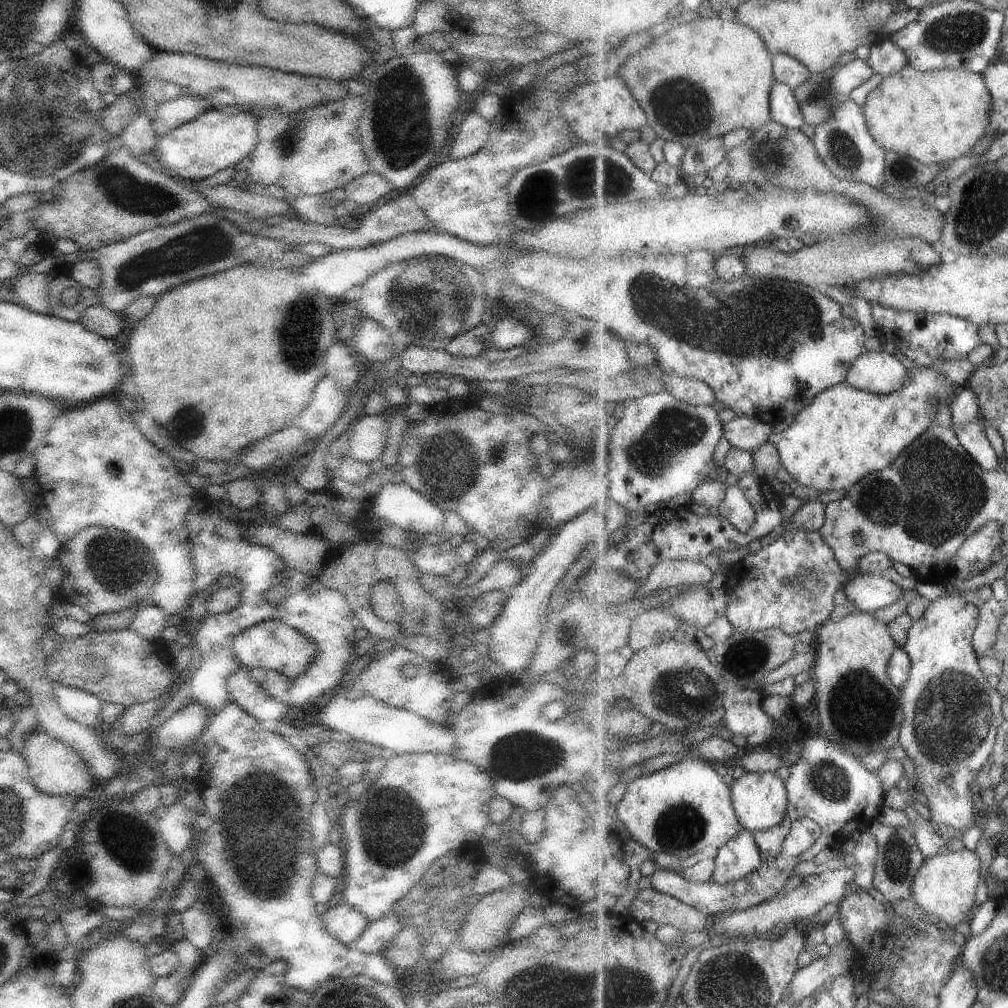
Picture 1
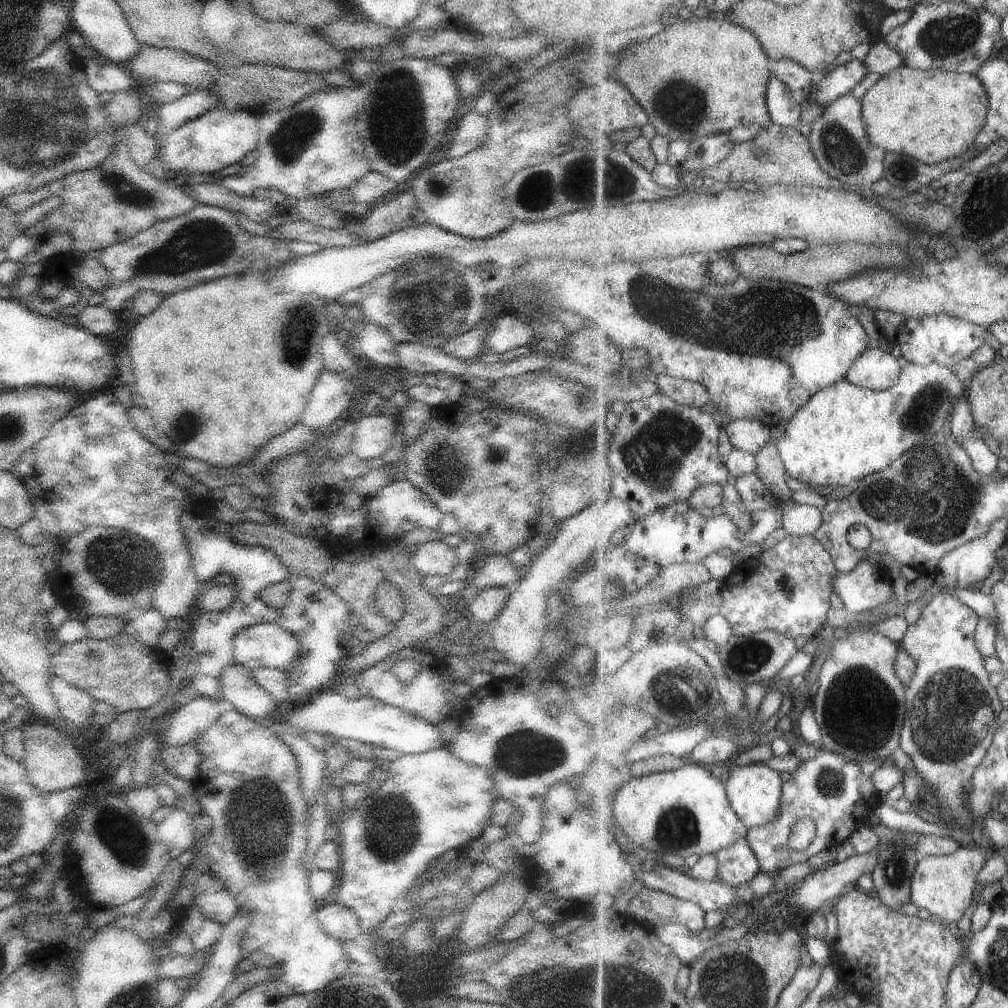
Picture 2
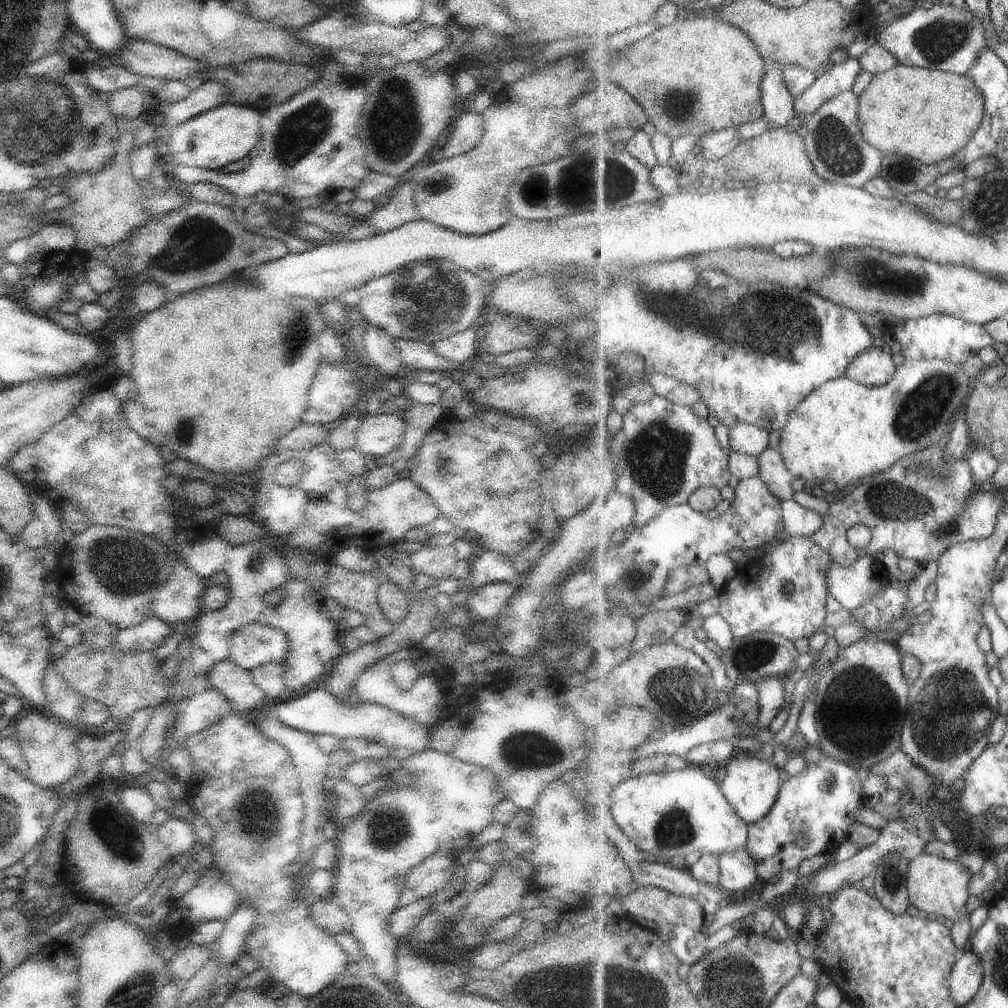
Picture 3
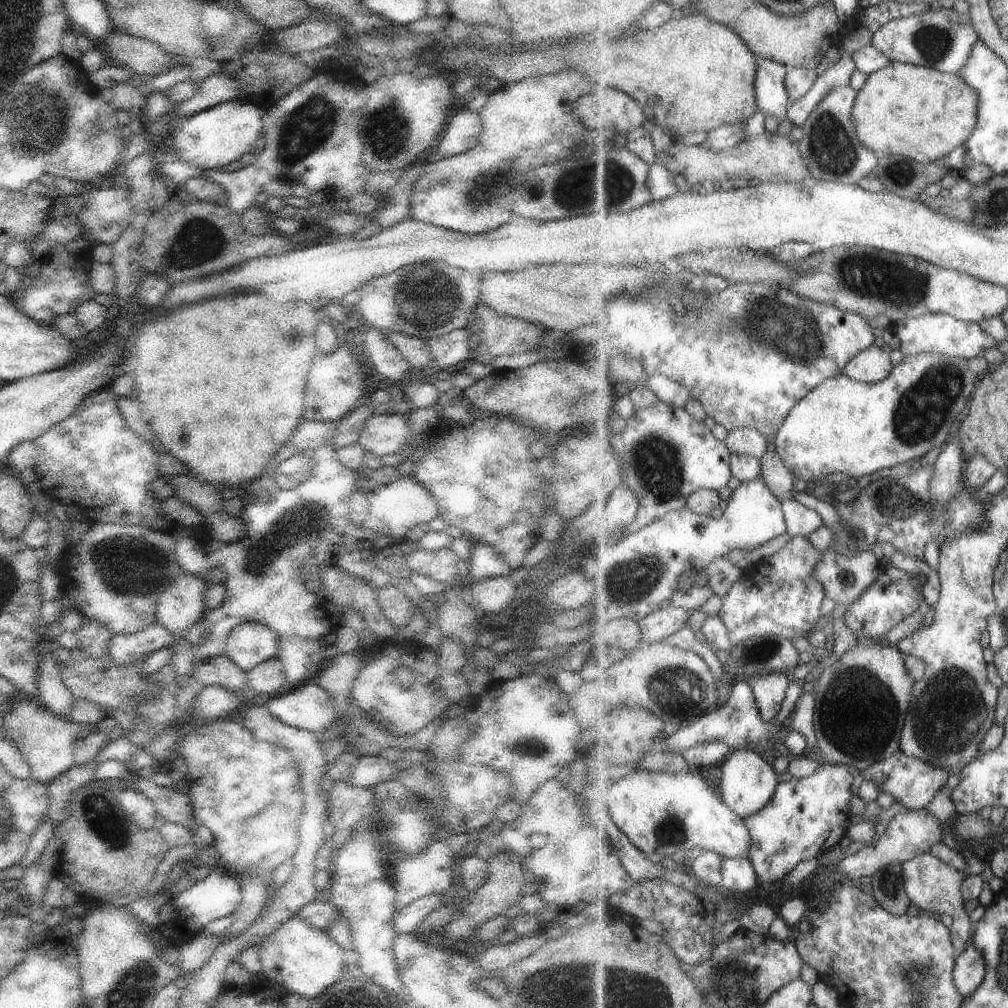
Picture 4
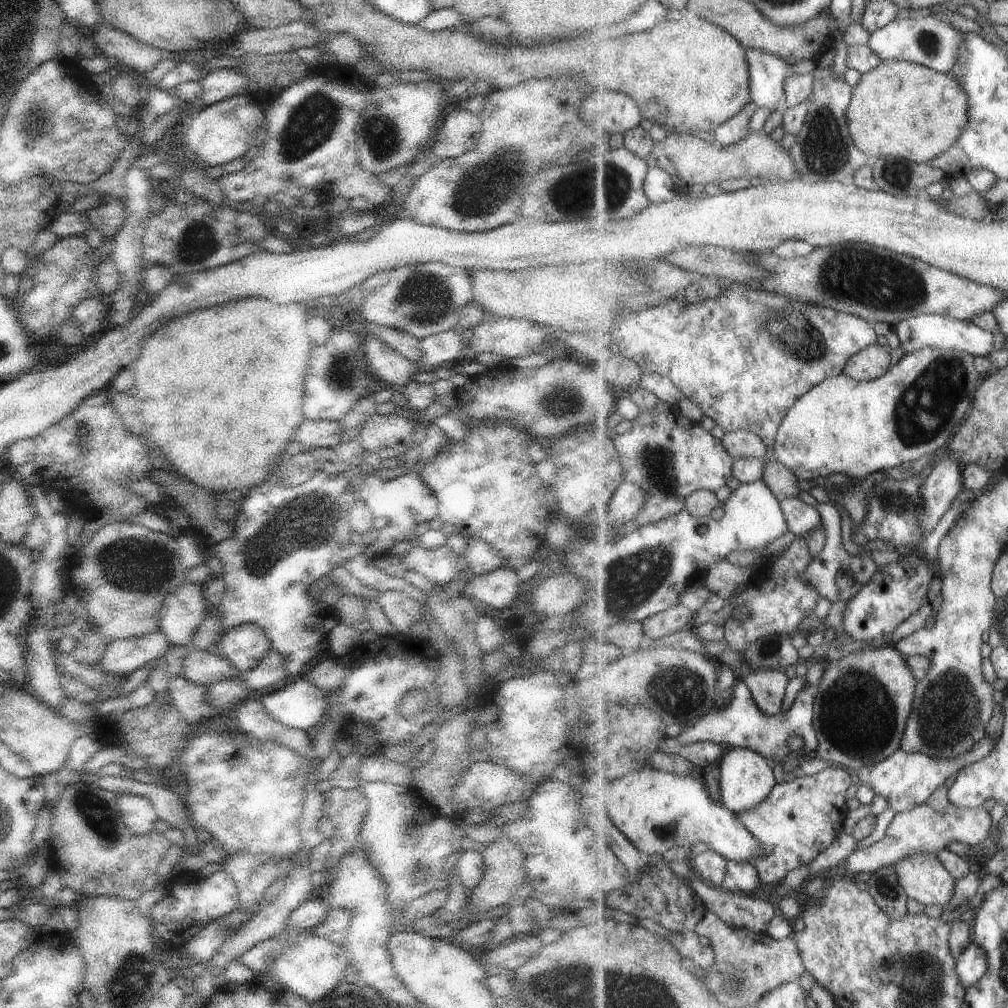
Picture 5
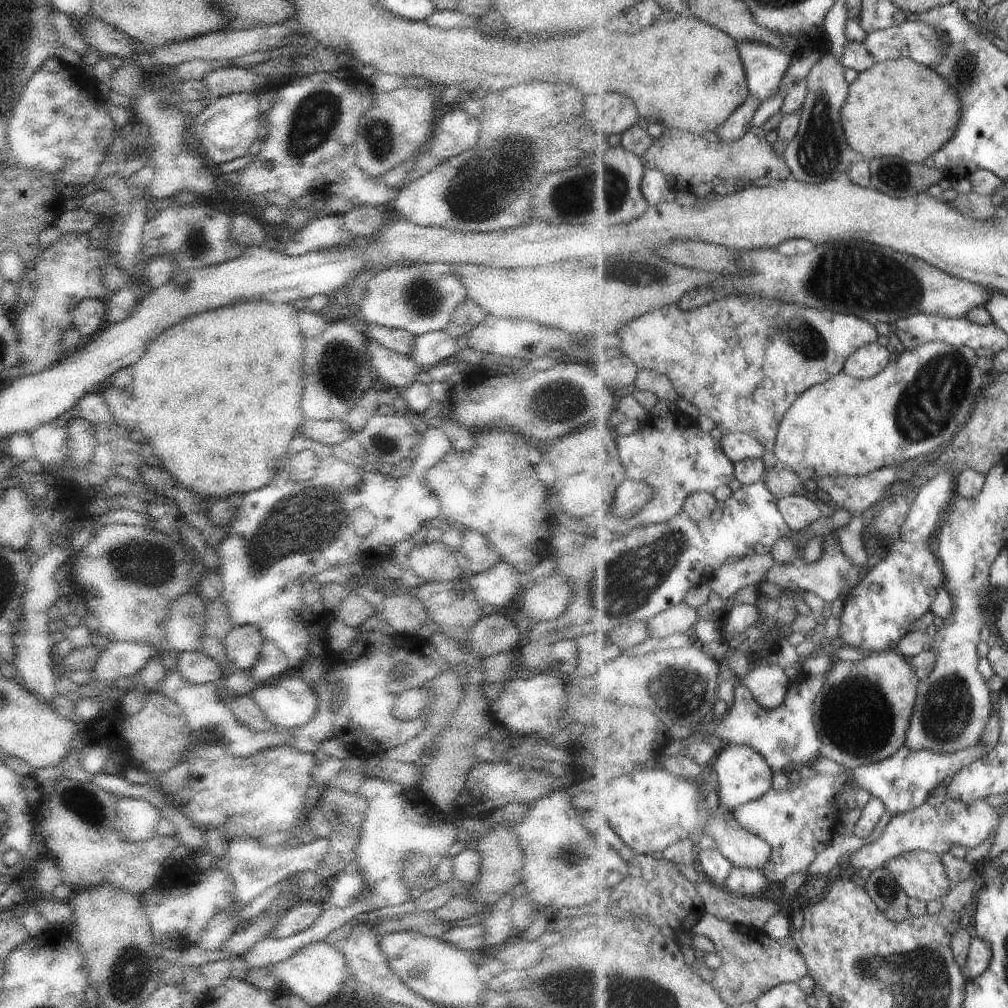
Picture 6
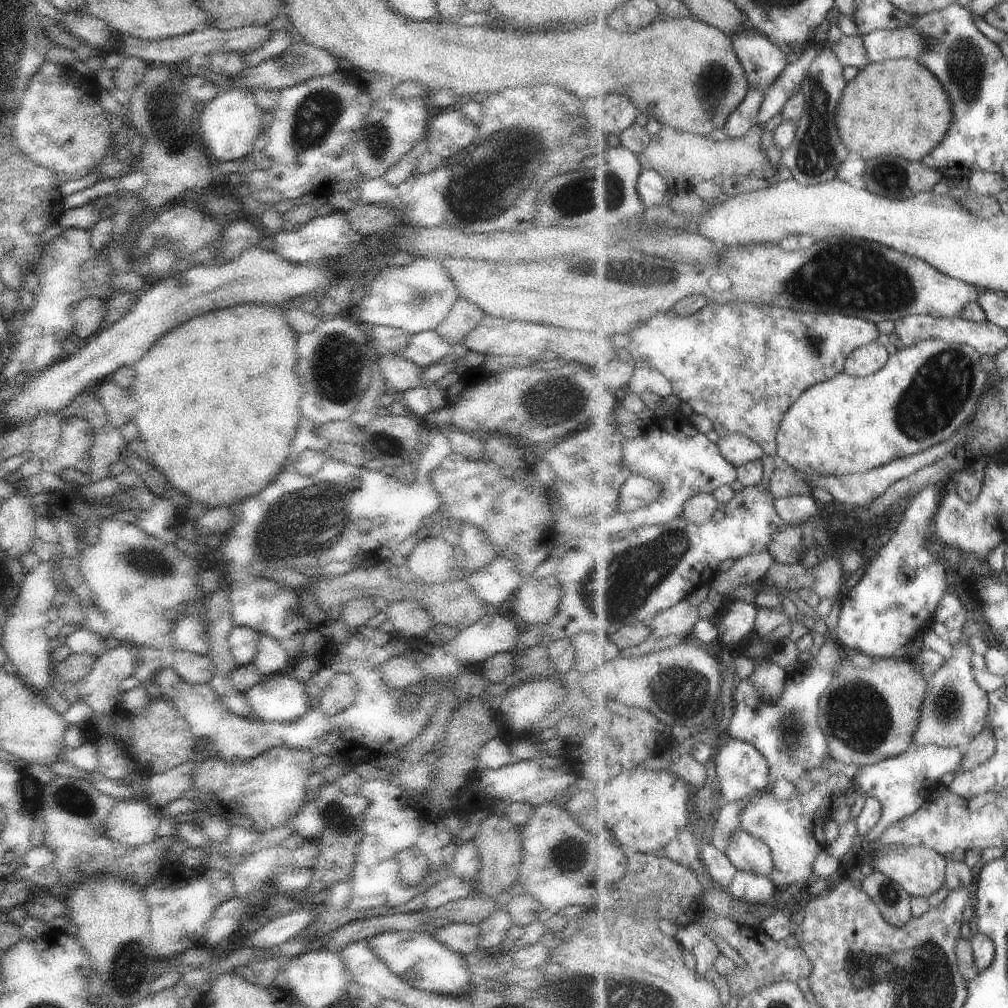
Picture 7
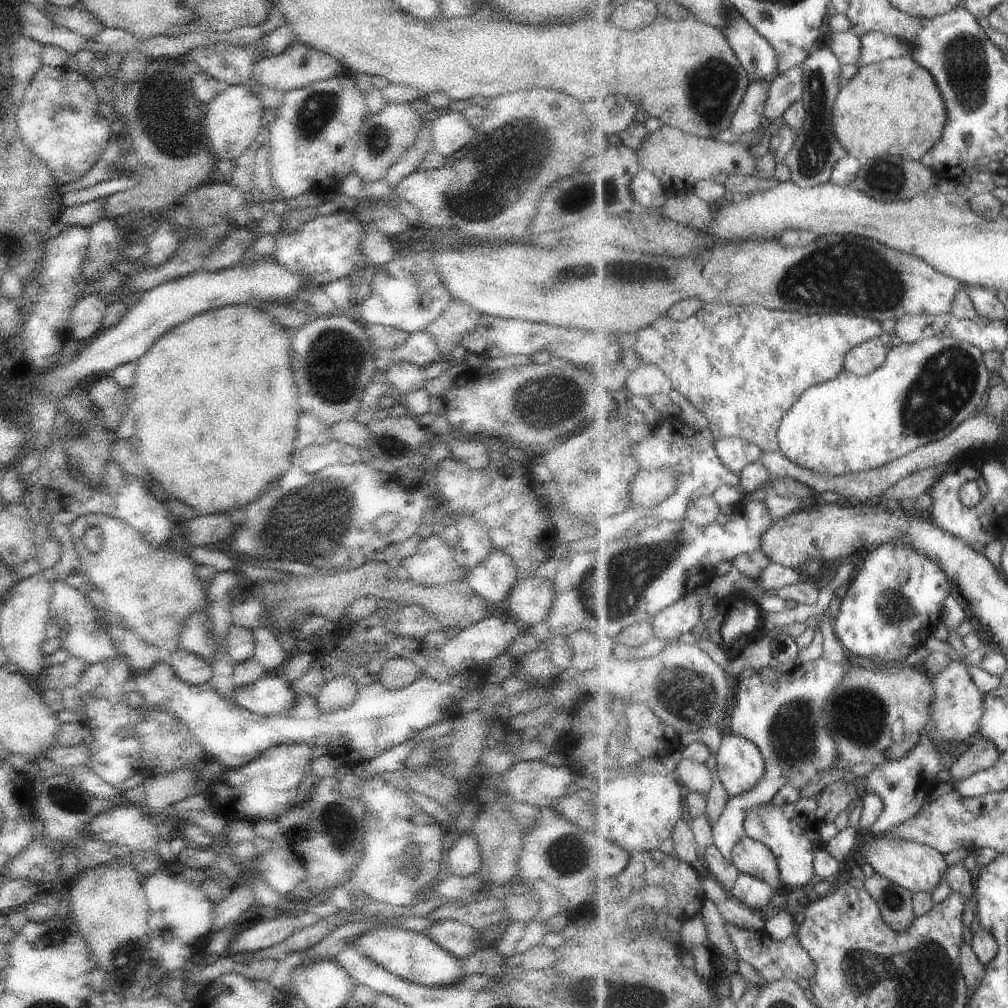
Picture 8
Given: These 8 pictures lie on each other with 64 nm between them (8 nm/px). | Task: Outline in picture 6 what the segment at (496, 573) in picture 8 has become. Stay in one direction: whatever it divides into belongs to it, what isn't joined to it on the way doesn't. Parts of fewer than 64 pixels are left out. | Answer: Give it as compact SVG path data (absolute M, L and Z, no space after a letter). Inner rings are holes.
M499 560L491 568L471 575L467 584L481 605L503 608L524 589L520 578L521 574L511 563Z

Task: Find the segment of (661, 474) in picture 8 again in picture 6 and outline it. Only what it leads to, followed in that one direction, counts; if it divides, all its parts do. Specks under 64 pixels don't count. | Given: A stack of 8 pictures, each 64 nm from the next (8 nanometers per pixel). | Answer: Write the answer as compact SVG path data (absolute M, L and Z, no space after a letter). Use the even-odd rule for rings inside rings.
M627 479L621 483L616 492L616 500L612 506L612 516L630 517L637 514L650 500L656 496L656 488L648 482Z

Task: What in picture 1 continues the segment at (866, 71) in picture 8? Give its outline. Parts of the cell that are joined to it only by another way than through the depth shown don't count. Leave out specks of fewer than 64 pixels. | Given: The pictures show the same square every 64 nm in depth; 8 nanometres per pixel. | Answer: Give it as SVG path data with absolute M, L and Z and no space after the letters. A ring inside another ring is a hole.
M911 65L898 70L872 90L862 106L870 135L886 150L913 156L926 165L948 163L967 155L986 135L993 97L983 73L963 69L920 71Z

